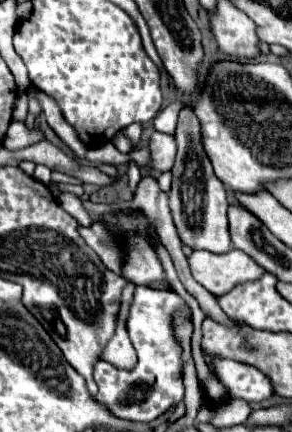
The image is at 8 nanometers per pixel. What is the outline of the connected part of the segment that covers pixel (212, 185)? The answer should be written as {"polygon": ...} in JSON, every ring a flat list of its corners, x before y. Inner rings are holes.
{"polygon":[[192,107,182,109,176,129,176,163,172,169,172,189,168,193,170,211,174,217,174,225,178,229,180,241,190,249,206,249,210,253,226,253,232,249,230,233,228,233,228,201,222,181,218,181,212,173,212,165,202,153,200,143,200,125,198,117,194,117]]}

